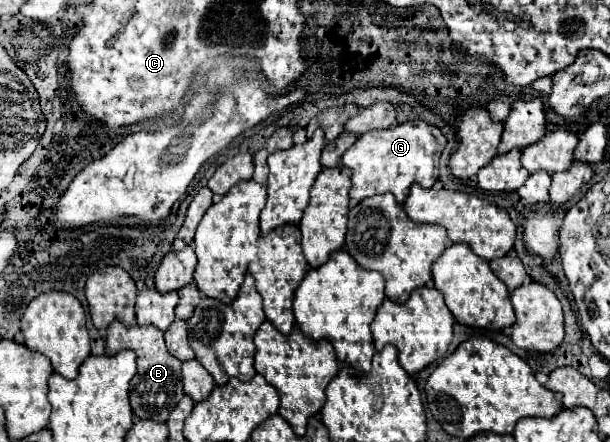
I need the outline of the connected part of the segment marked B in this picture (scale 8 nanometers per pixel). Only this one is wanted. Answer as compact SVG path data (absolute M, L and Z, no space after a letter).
M113 321L107 329L107 355L115 355L121 349L133 349L137 353L137 373L131 381L129 389L129 399L131 399L131 409L135 415L141 419L157 419L161 423L167 421L169 411L179 403L183 397L183 387L181 387L181 361L175 359L163 341L163 331L151 325L123 325L121 321Z

